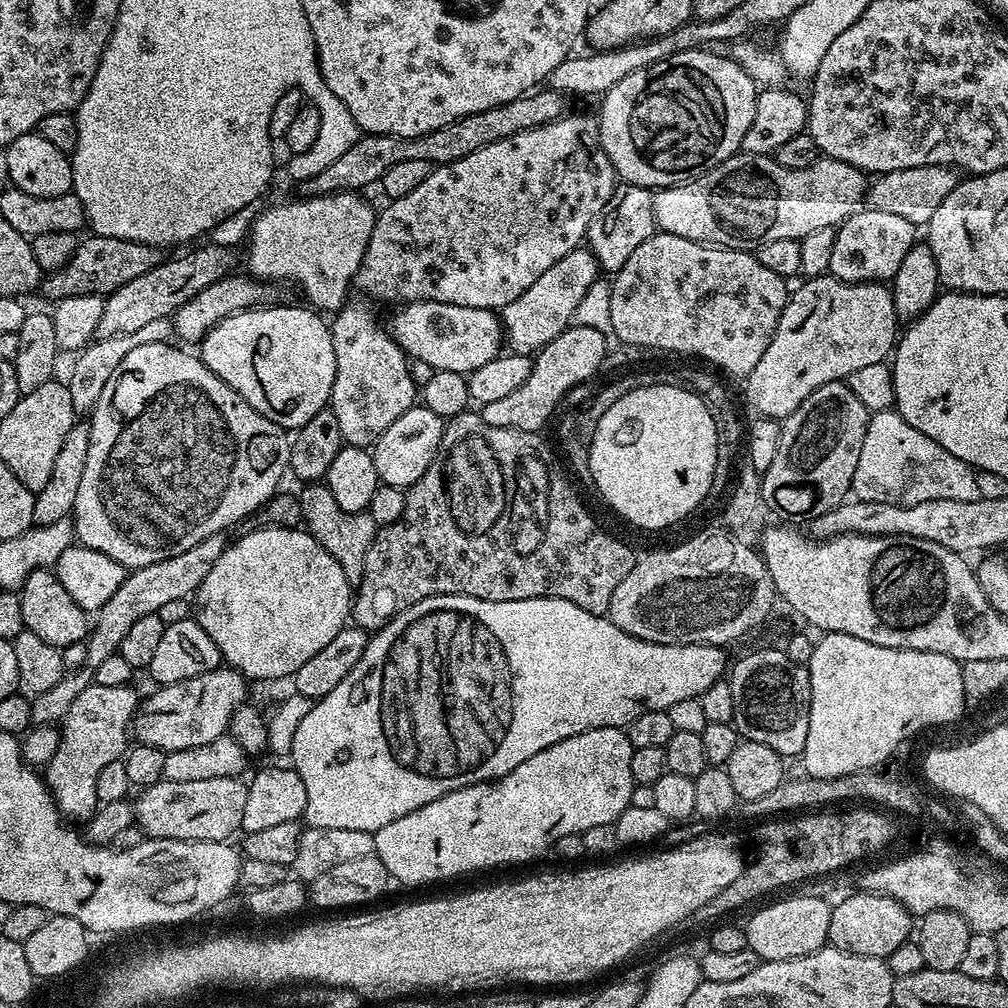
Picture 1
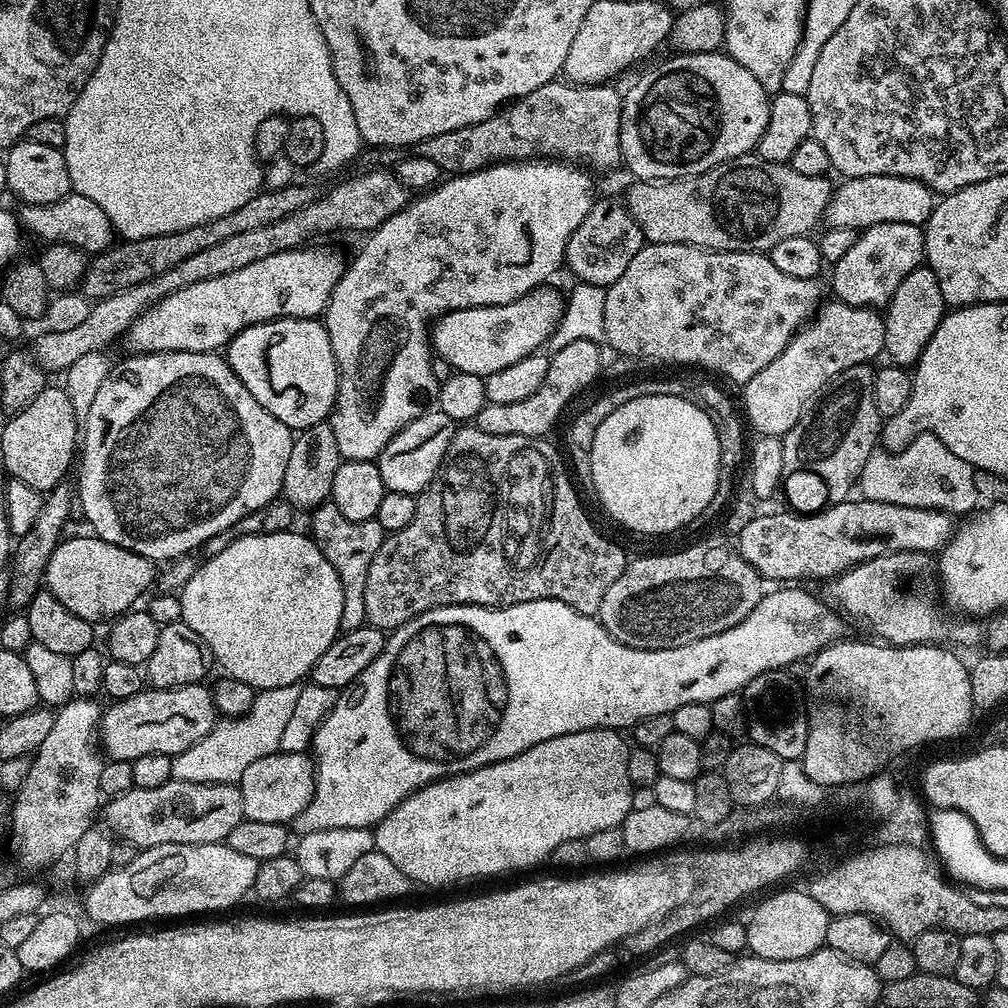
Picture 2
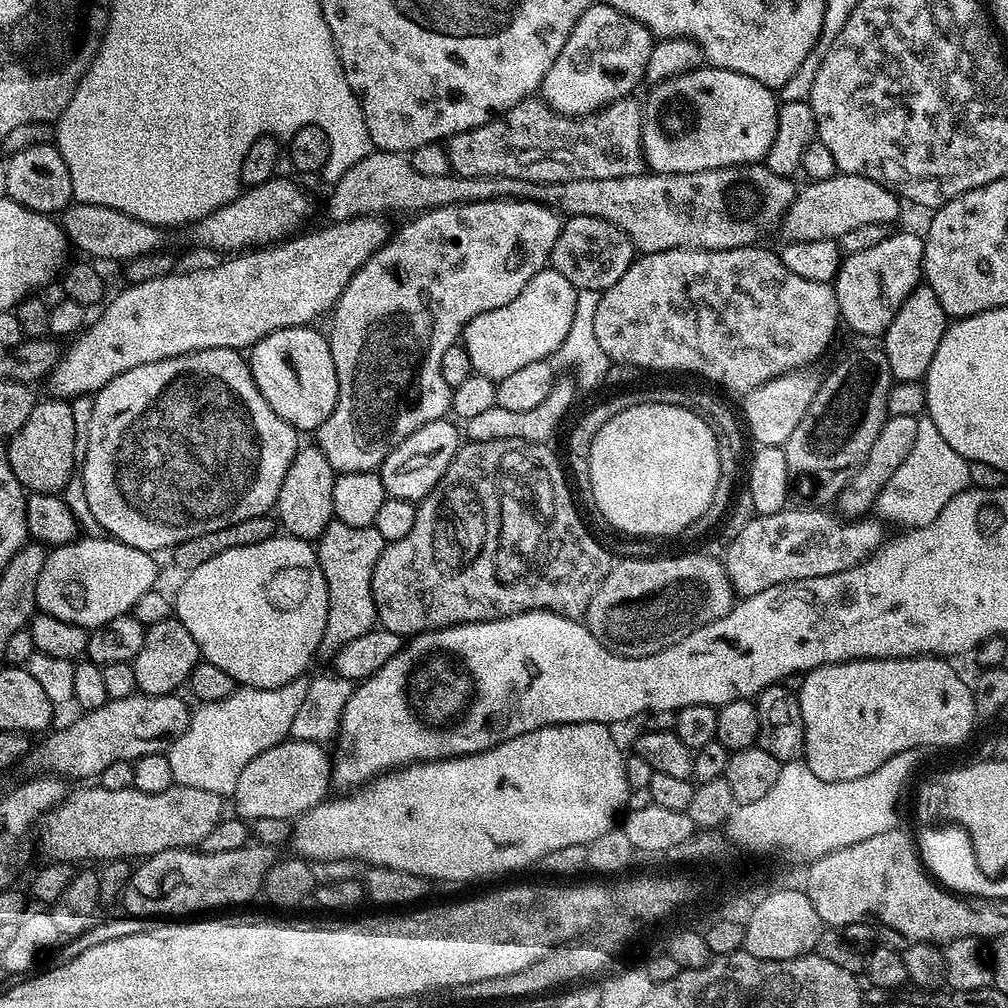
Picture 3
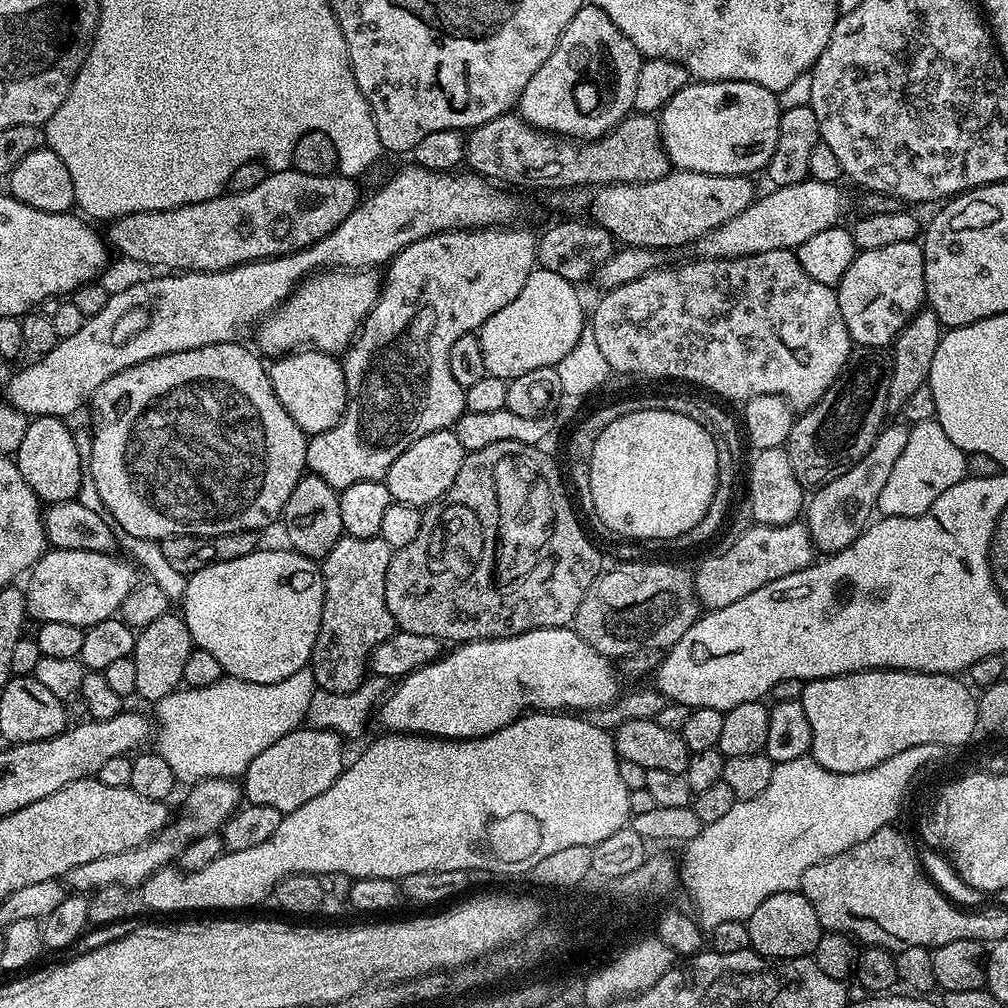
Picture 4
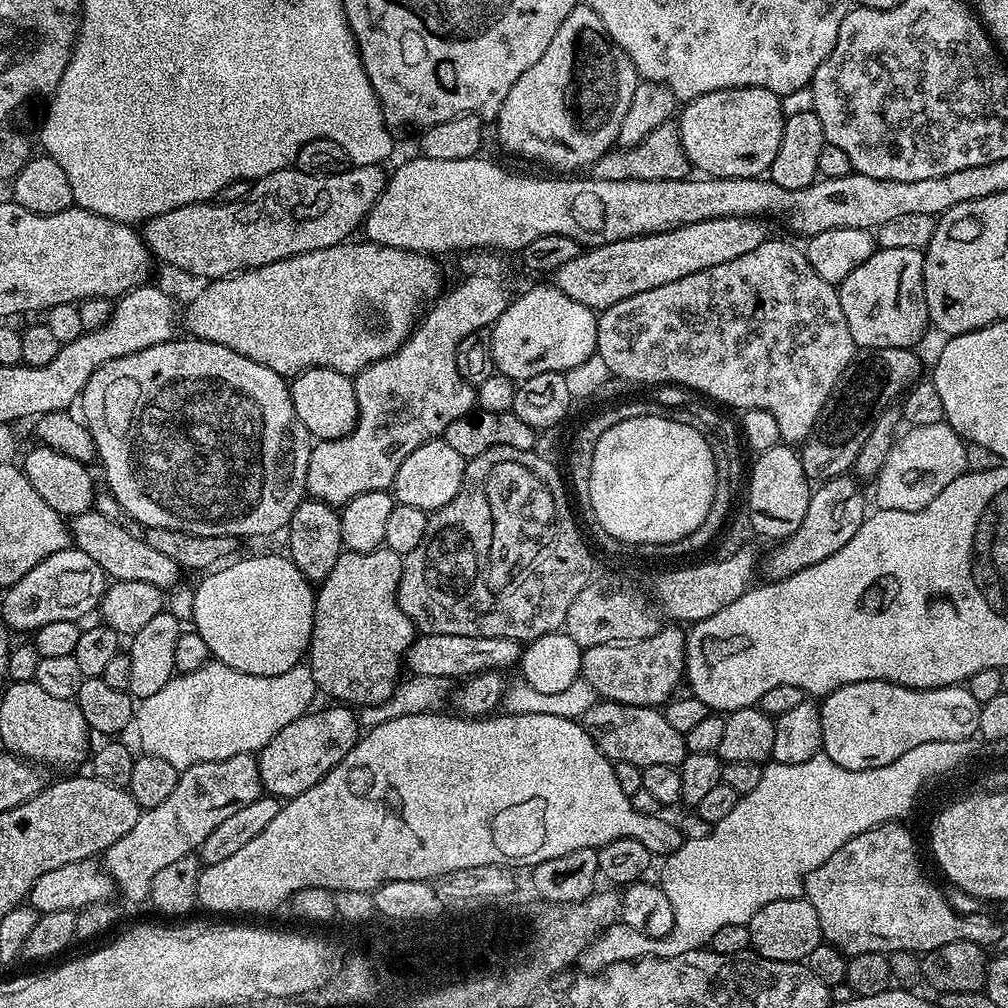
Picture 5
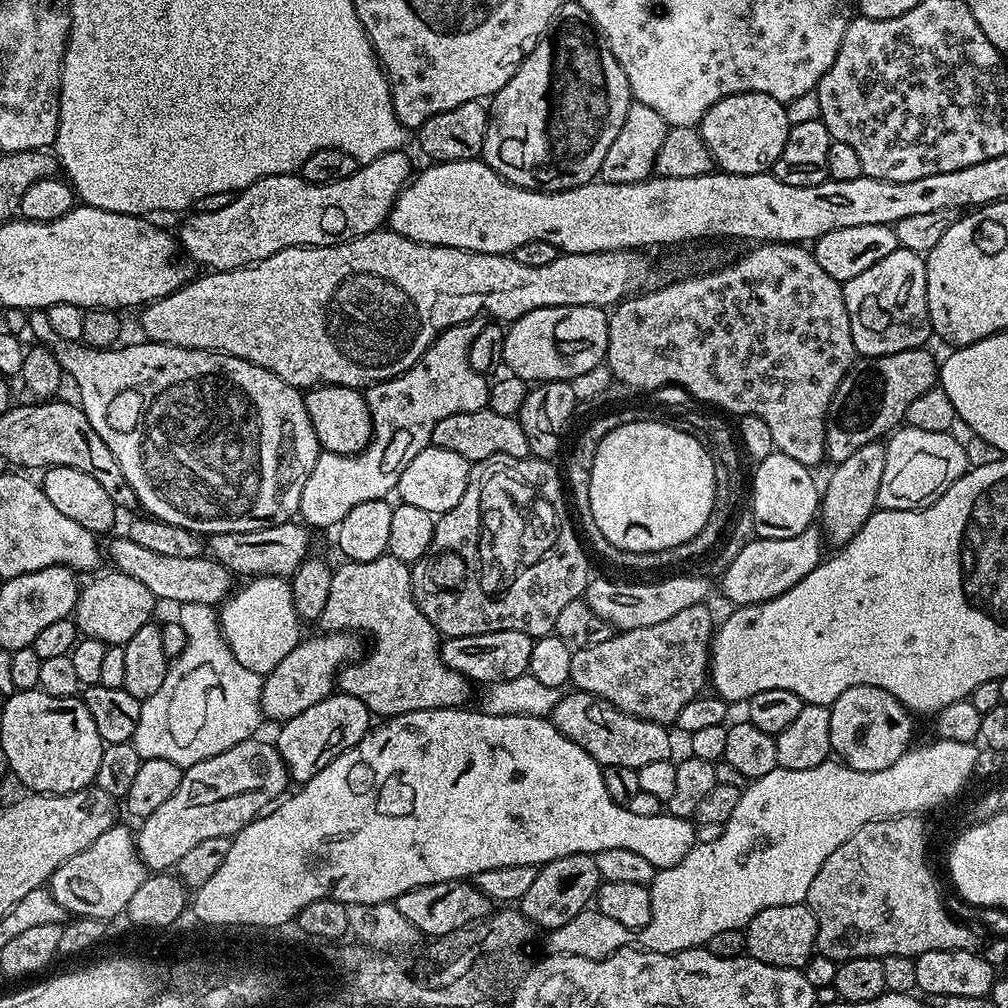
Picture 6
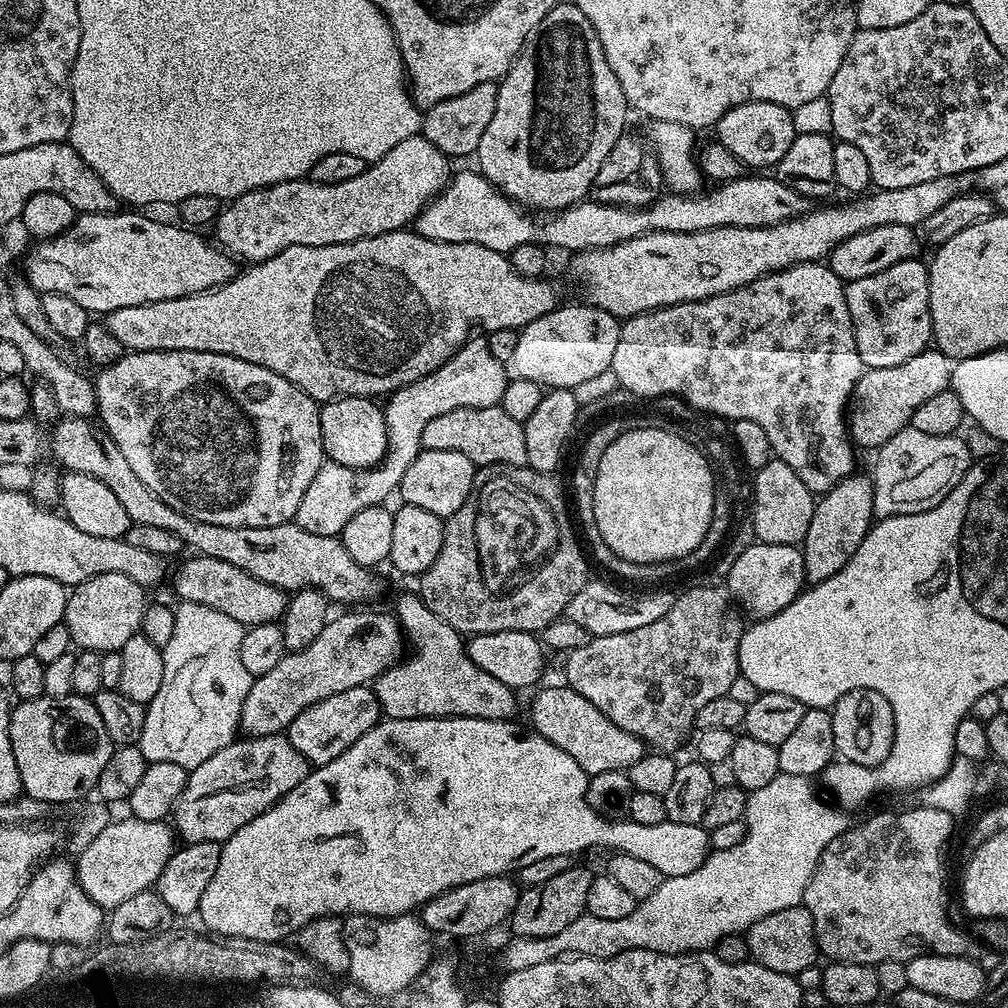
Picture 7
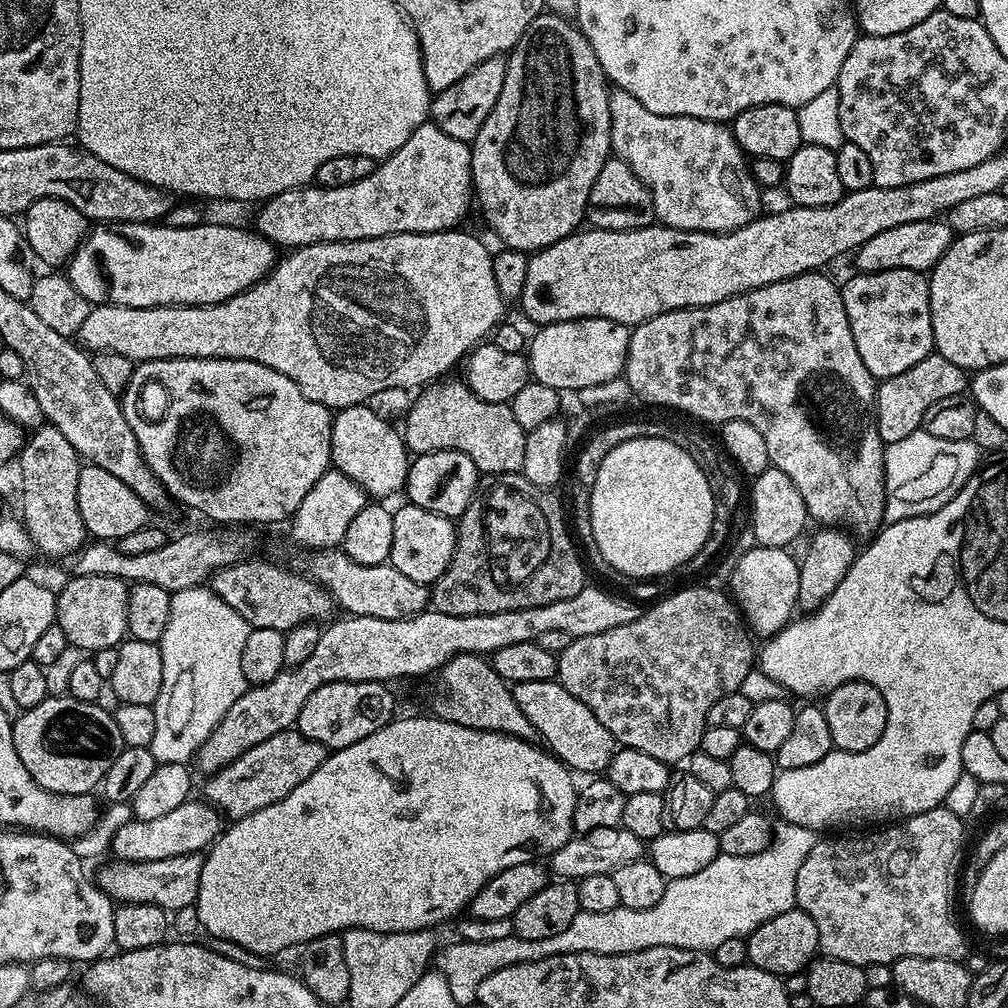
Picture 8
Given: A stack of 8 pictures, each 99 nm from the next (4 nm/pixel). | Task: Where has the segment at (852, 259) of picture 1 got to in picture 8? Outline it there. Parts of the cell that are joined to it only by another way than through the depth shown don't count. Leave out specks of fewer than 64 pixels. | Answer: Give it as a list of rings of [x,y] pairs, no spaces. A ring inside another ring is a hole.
[[[882,270],[852,274],[848,281],[843,281],[840,293],[842,306],[846,306],[846,318],[850,318],[850,334],[854,334],[854,346],[858,346],[858,358],[862,358],[866,370],[870,370],[877,381],[894,378],[894,374],[903,374],[910,370],[910,366],[922,362],[922,358],[933,355],[930,286],[925,273],[914,270]]]

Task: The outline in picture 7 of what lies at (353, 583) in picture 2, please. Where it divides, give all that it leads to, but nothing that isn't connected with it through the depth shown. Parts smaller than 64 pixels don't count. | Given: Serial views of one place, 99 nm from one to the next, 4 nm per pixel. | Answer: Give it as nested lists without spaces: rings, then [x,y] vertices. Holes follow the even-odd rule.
[[[419,595],[404,596],[396,604],[394,615],[410,645],[410,651],[393,668],[374,682],[380,711],[390,720],[413,720],[423,716],[461,716],[510,720],[517,714],[517,693],[498,678],[474,666],[468,657],[466,640],[438,614],[431,612]]]

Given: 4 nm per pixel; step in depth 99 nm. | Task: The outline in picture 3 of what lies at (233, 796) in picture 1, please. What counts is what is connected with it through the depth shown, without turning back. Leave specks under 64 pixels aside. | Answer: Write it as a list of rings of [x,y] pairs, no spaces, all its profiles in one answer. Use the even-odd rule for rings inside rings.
[[[173,783],[172,787],[162,790],[162,794],[146,794],[139,792],[136,788],[130,787],[126,790],[106,790],[99,786],[80,786],[77,790],[69,791],[64,797],[63,802],[56,808],[52,809],[46,817],[46,825],[48,829],[44,832],[44,837],[41,838],[40,844],[44,847],[44,852],[48,855],[47,859],[52,862],[77,862],[76,860],[100,860],[99,862],[107,862],[109,860],[126,860],[129,858],[147,858],[165,852],[171,848],[191,848],[195,849],[206,838],[206,834],[210,834],[210,830],[214,830],[214,826],[218,826],[218,822],[225,819],[224,804],[225,797],[214,794],[210,790],[198,790],[194,786],[182,786],[181,784]]]

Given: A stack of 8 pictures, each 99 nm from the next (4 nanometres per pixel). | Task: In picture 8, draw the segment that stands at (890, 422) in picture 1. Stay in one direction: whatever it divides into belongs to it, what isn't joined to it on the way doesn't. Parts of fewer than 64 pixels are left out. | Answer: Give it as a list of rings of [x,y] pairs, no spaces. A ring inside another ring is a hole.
[[[921,430],[910,434],[910,438],[902,438],[902,442],[887,445],[884,449],[885,521],[893,524],[937,512],[962,490],[962,486],[966,486],[981,464],[982,453],[972,439],[946,442],[946,438],[934,438]]]

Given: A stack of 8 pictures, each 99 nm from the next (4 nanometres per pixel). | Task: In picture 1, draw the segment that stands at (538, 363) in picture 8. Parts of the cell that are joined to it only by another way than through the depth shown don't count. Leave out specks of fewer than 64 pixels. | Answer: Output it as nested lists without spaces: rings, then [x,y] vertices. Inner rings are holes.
[[[416,300],[412,304],[403,305],[397,312],[400,313],[396,321],[390,324],[396,343],[405,356],[429,364],[429,369],[467,374],[501,355],[505,343],[504,330],[499,315],[493,309]]]

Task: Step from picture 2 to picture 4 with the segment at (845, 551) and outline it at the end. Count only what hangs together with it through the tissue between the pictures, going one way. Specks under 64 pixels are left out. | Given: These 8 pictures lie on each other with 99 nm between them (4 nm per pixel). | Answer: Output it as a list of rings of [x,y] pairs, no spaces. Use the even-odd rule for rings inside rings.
[[[753,523],[752,528],[730,546],[730,550],[717,556],[705,555],[705,560],[694,568],[696,597],[708,610],[730,606],[730,602],[738,602],[738,598],[746,598],[746,594],[754,594],[754,590],[762,590],[762,586],[786,578],[786,574],[809,568],[817,556],[818,549],[812,543],[807,523],[782,526]]]

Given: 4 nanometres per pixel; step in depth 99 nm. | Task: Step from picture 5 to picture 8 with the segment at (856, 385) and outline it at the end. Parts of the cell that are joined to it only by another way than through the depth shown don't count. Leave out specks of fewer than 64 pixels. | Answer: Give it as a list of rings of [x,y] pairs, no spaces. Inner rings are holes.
[[[938,354],[922,358],[922,362],[916,363],[915,366],[910,366],[910,370],[906,370],[903,374],[894,374],[894,378],[886,378],[877,383],[876,429],[878,434],[883,438],[885,445],[902,442],[902,438],[910,438],[910,434],[923,429],[926,410],[930,410],[930,406],[934,406],[934,402],[939,402],[942,398],[954,398],[955,396],[965,395],[969,388],[969,373],[963,368],[954,366],[954,362],[950,362],[950,358],[942,358]]]

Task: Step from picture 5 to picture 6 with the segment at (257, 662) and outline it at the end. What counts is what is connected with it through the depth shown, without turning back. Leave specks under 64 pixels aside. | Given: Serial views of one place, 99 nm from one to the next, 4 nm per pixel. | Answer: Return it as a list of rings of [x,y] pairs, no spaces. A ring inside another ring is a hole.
[[[257,576],[245,584],[248,585],[245,588],[237,587],[228,599],[219,605],[220,630],[234,658],[238,658],[238,662],[242,662],[246,670],[267,674],[300,643],[302,621],[294,610],[292,585],[285,577]]]

